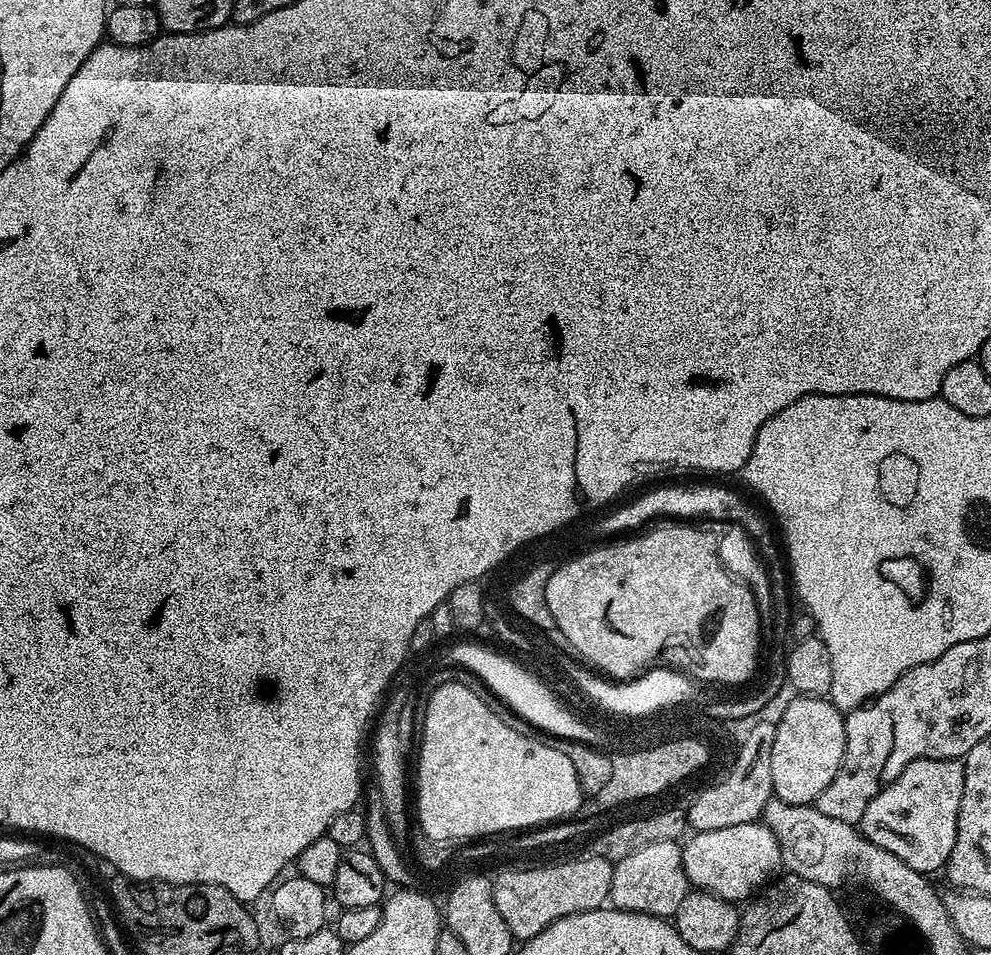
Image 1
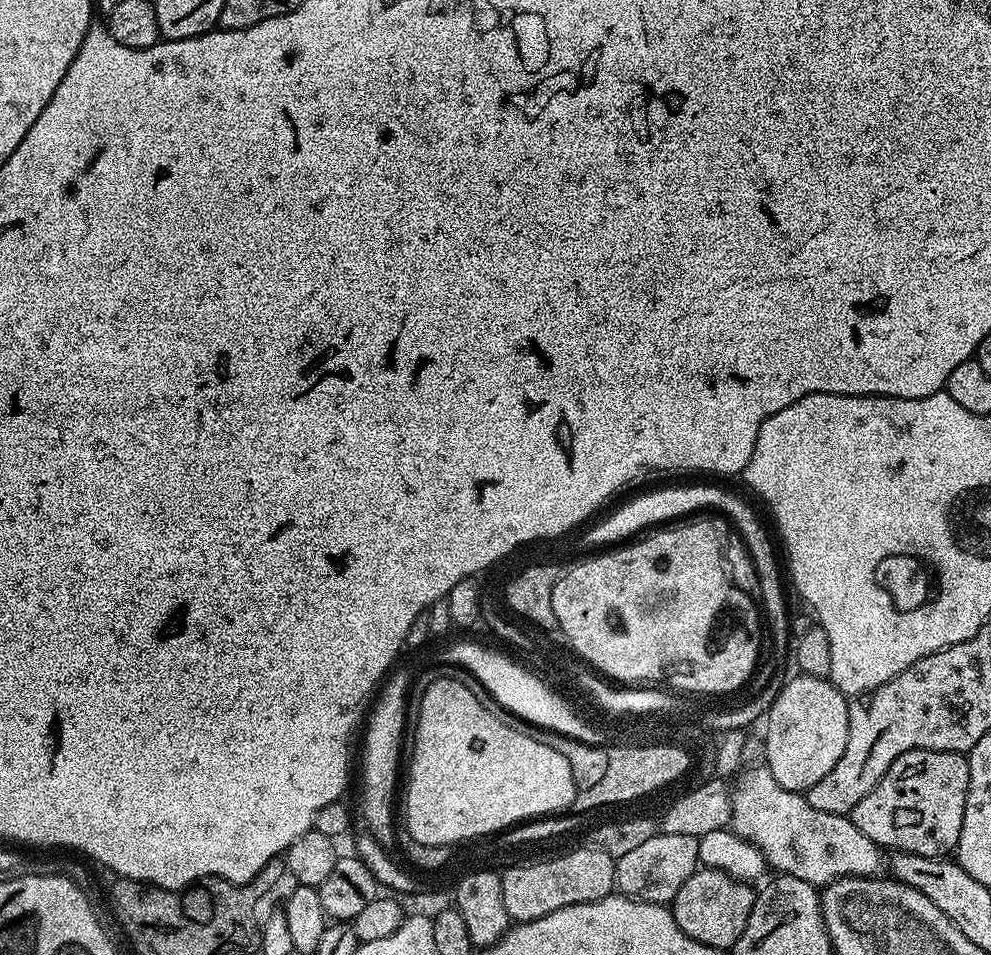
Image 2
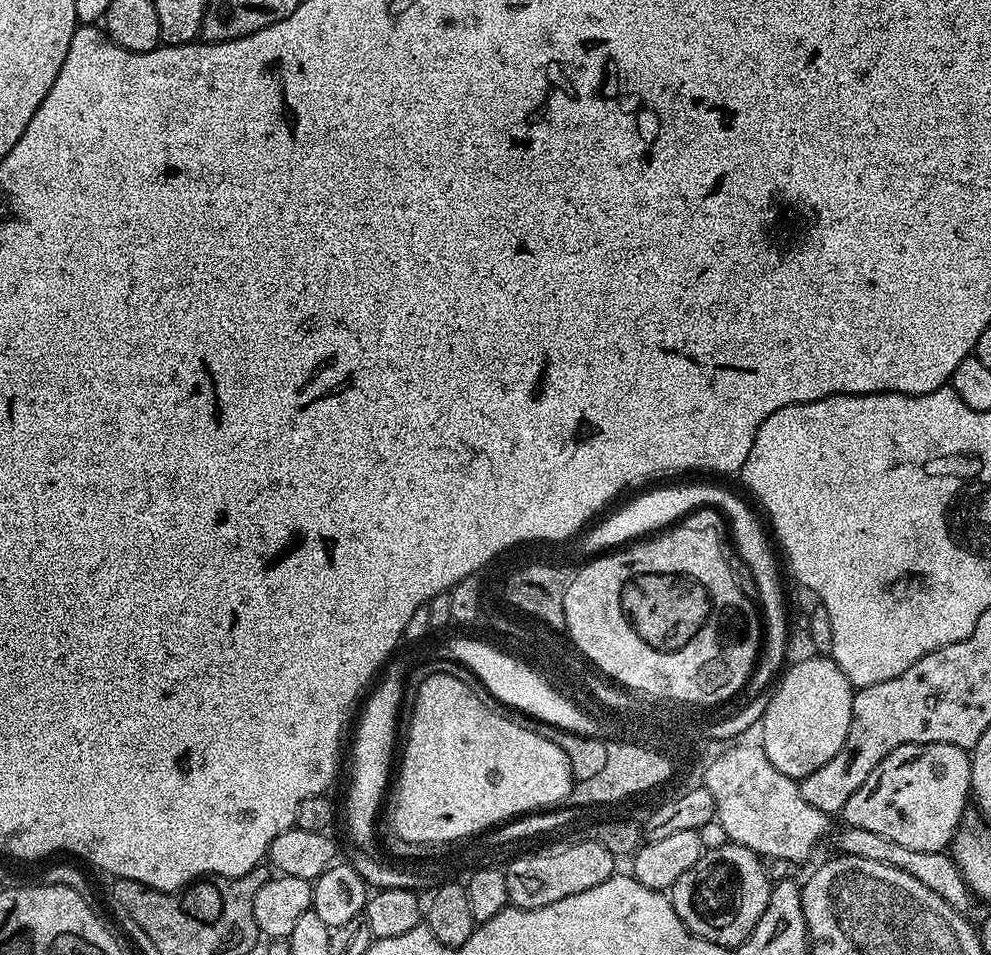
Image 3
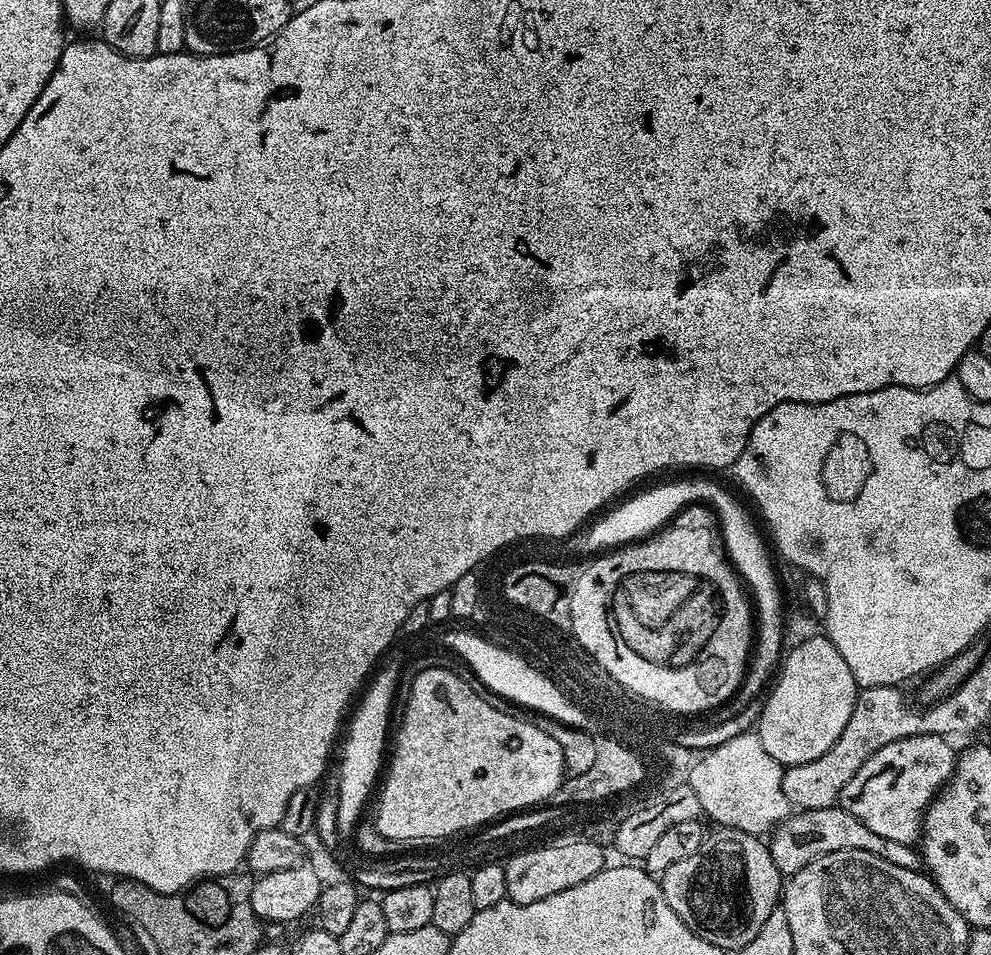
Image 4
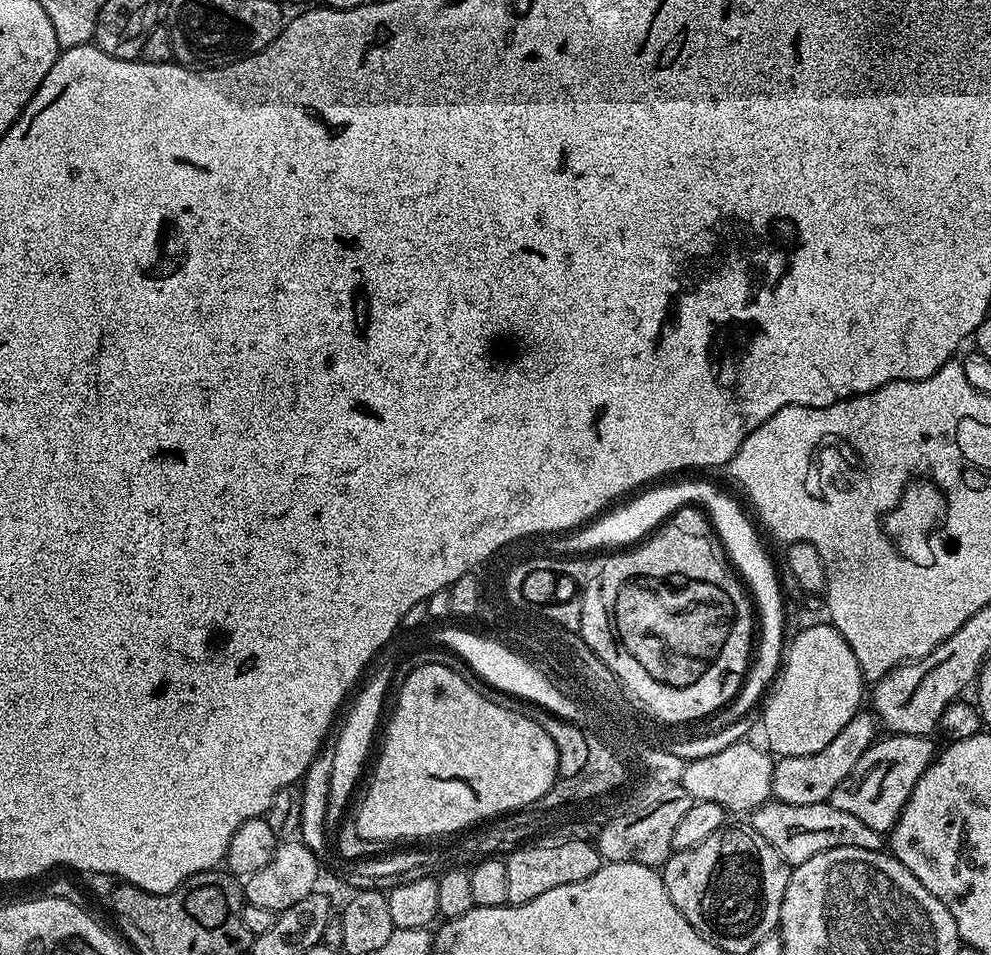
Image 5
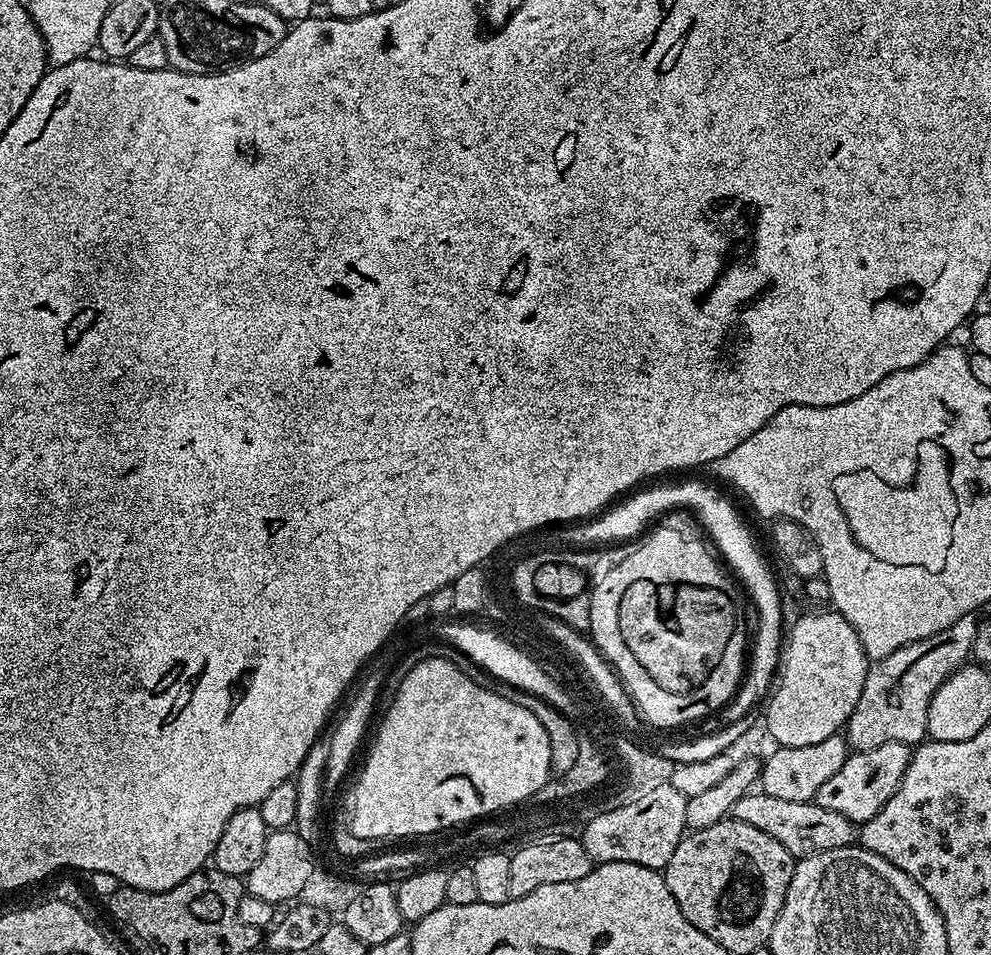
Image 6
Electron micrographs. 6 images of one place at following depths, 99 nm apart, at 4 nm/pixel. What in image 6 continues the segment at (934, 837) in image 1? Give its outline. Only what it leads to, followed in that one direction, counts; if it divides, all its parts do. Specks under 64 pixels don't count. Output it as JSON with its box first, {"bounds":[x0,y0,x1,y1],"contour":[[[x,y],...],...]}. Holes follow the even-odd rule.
{"bounds":[815,742,912,825],"contour":[[[886,742],[886,746],[878,746],[878,750],[852,752],[846,762],[842,762],[842,770],[838,770],[834,778],[828,779],[822,790],[818,790],[815,803],[821,804],[826,810],[842,814],[847,820],[851,820],[853,825],[862,825],[874,818],[874,814],[878,814],[878,810],[882,810],[886,802],[890,802],[910,761],[912,748],[898,742]]]}

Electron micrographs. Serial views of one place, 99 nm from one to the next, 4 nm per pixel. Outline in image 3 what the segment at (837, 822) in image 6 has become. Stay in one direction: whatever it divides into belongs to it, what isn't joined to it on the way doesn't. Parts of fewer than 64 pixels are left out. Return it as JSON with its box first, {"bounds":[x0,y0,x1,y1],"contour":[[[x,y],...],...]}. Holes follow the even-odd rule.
{"bounds":[839,827,973,913],"contour":[[[845,827],[843,831],[839,848],[843,855],[874,858],[874,862],[886,862],[898,870],[906,870],[910,878],[918,878],[922,886],[930,886],[930,890],[934,890],[934,894],[938,894],[938,898],[947,902],[955,912],[971,913],[973,894],[964,881],[964,875],[960,873],[960,867],[947,851],[906,850],[906,846],[898,846],[898,842],[890,842],[890,838],[882,838],[882,834],[874,834],[870,830]]]}

